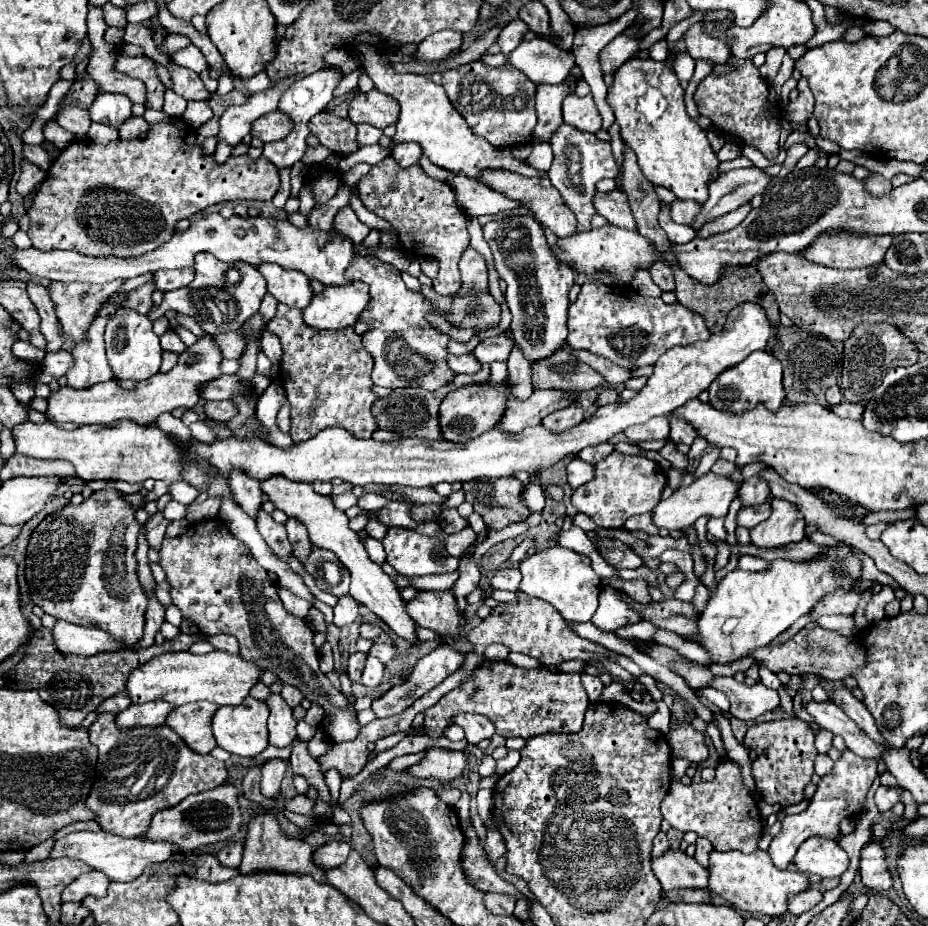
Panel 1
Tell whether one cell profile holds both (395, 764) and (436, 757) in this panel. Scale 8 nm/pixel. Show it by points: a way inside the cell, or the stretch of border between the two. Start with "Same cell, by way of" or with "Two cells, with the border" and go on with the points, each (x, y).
Two cells, with the border (405, 771), (408, 768), (410, 768), (410, 766), (414, 766), (414, 764), (420, 762), (420, 760), (422, 760), (422, 758), (426, 756), (426, 749)

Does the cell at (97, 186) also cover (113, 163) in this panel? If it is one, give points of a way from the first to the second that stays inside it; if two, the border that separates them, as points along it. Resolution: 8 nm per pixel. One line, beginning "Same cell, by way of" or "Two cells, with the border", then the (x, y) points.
Same cell, by way of (98, 172)

